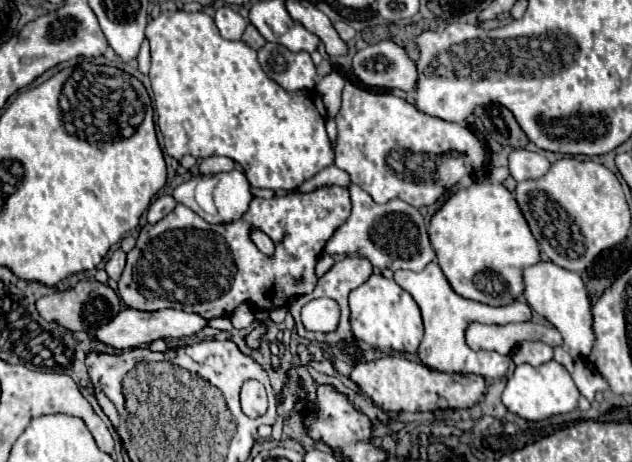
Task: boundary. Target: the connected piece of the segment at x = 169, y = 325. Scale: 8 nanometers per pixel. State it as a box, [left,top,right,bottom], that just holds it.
[94,309,208,349]

